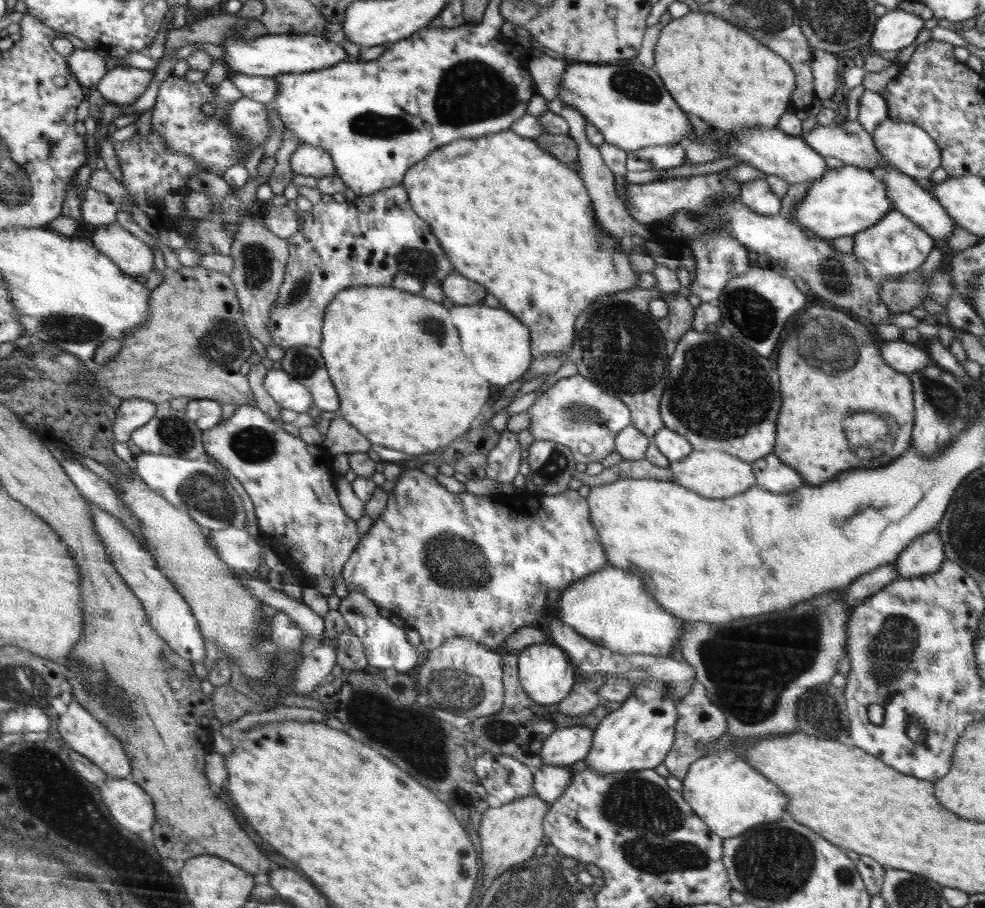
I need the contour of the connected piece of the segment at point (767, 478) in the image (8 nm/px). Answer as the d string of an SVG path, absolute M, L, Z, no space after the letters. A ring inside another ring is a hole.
M774 454L759 458L753 468L757 486L772 493L791 493L807 484L798 471L782 464Z

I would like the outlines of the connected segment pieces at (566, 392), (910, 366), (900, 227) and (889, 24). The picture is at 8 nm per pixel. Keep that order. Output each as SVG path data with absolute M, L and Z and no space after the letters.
M580 373L558 380L551 388L537 397L526 414L531 420L527 430L535 440L551 440L567 446L575 462L581 468L590 463L600 462L608 454L614 452L614 437L620 430L631 425L631 409L623 402L623 399L608 394L599 383L588 380Z
M902 339L887 341L880 349L885 361L906 375L933 362L925 345L908 343Z
M892 209L872 228L856 233L853 237L854 248L851 253L856 255L867 268L867 274L876 282L915 275L917 269L926 262L935 241L932 235L896 209Z
M897 9L889 11L879 19L871 38L871 47L876 51L902 51L910 46L924 28L922 18Z

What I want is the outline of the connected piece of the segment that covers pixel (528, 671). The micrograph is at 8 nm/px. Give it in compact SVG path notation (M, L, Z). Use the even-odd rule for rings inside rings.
M548 642L530 645L520 652L517 660L517 673L523 691L530 700L543 706L563 701L571 694L574 686L574 668L568 662L569 655L558 648L558 645L549 645Z

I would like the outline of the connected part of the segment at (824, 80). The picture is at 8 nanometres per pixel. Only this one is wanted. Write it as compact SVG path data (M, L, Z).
M812 48L815 52L815 89L820 98L831 98L836 91L837 72L842 71L842 64L837 55Z

